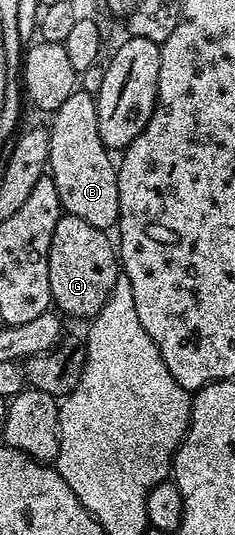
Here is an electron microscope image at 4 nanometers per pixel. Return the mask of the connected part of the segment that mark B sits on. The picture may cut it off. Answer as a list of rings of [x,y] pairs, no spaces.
[[[77,91],[70,95],[70,99],[66,99],[66,103],[62,103],[62,107],[58,107],[55,113],[51,114],[50,128],[48,129],[48,168],[54,187],[58,187],[58,199],[60,200],[60,208],[69,217],[77,217],[78,219],[86,219],[86,223],[90,223],[90,227],[98,227],[105,231],[111,230],[119,222],[120,219],[120,204],[118,203],[118,172],[117,162],[114,160],[113,154],[102,143],[102,135],[98,135],[98,111],[96,110],[96,98],[93,94]]]

